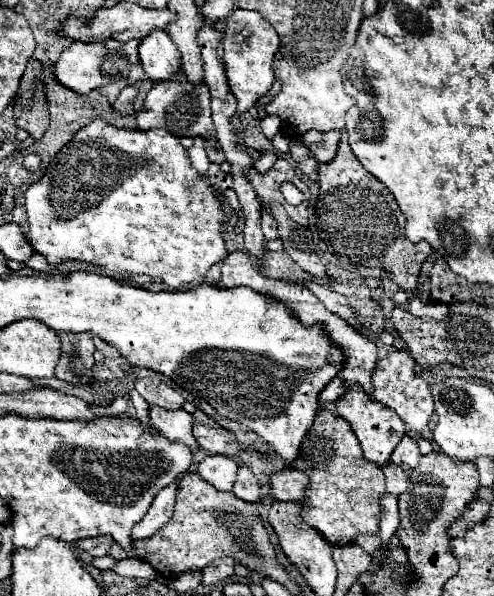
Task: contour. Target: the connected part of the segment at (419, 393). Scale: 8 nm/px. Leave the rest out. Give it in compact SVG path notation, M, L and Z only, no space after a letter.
M392 351L392 353L388 353L386 359L378 361L376 371L372 375L374 399L384 403L386 407L390 407L392 411L396 411L398 417L402 417L402 421L410 425L412 431L422 433L428 429L430 415L434 413L434 399L430 395L430 387L426 385L426 381L414 371L414 365L416 363L408 351Z

